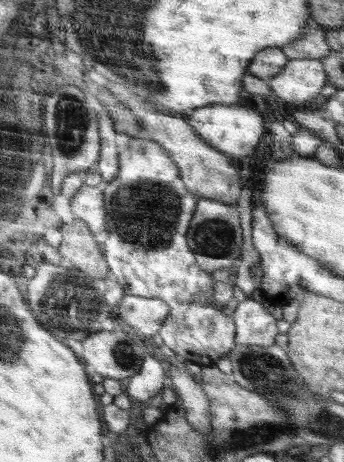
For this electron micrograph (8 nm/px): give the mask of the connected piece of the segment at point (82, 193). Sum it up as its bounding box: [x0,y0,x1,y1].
[71,185,107,235]

